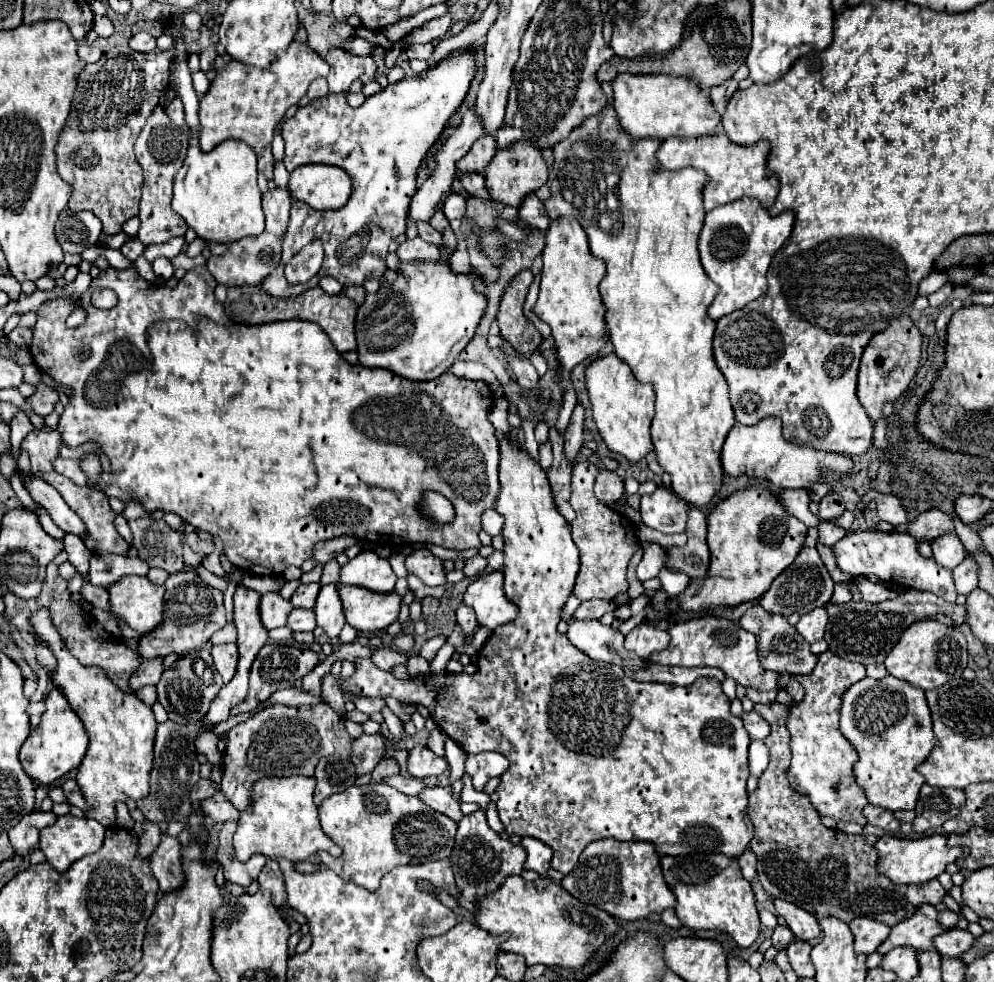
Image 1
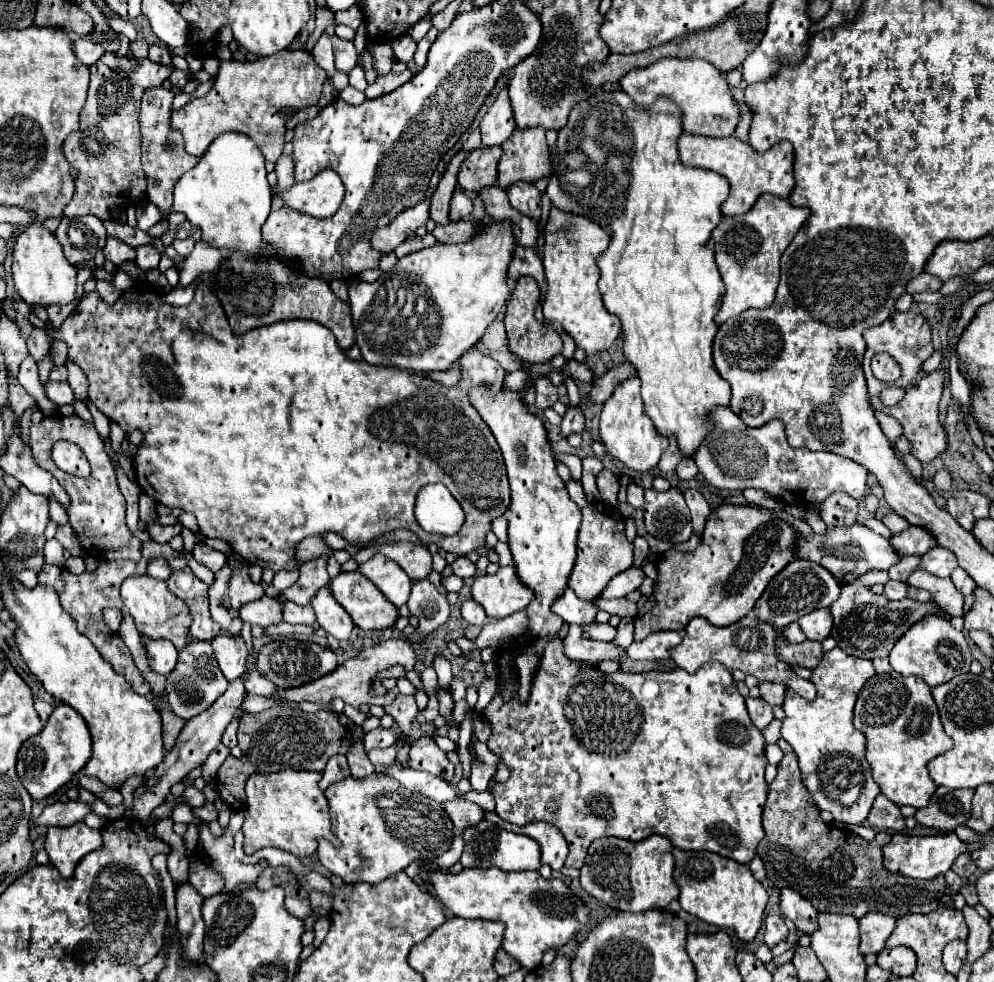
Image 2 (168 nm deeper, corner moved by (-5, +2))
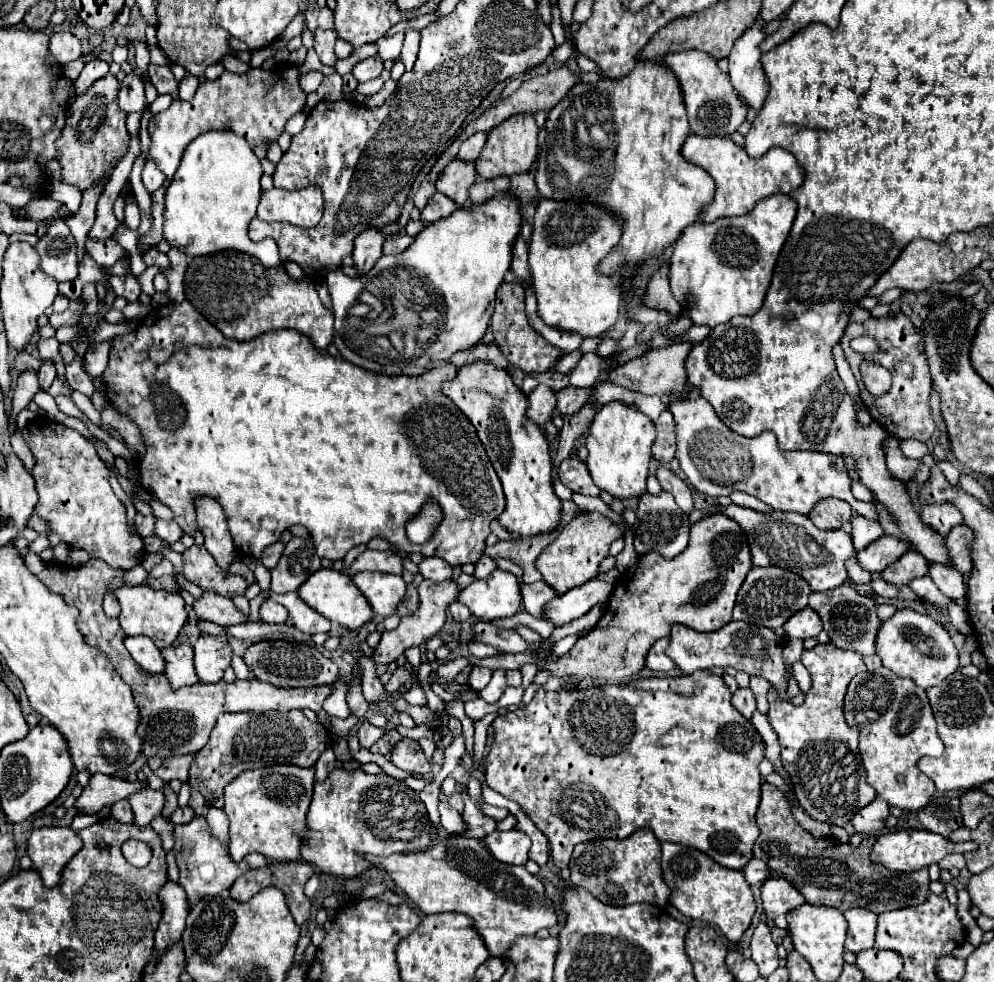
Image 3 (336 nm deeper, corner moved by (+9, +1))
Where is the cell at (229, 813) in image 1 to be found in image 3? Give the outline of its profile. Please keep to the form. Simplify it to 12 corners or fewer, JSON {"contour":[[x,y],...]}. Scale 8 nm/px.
{"contour":[[177,808],[171,816],[173,824],[187,824],[195,818],[195,812]]}

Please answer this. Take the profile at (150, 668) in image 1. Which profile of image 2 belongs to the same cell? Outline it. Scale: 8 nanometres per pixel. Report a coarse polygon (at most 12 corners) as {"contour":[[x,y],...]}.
{"contour":[[147,639],[149,665],[155,673],[175,669],[177,649],[165,639]]}

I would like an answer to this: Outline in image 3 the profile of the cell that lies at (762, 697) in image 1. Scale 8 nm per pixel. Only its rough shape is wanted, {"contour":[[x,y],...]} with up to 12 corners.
{"contour":[[751,678],[751,692],[757,710],[767,714],[767,692],[771,684],[765,678]]}

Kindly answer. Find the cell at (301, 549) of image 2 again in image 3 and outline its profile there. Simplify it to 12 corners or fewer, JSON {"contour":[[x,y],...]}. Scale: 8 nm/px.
{"contour":[[285,542],[267,546],[261,554],[263,566],[275,568],[283,556]]}

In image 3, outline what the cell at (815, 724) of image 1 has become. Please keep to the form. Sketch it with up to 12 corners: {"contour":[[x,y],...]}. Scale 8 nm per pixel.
{"contour":[[833,644],[805,650],[801,706],[777,696],[769,724],[797,800],[845,826],[875,798],[843,720],[863,672]]}

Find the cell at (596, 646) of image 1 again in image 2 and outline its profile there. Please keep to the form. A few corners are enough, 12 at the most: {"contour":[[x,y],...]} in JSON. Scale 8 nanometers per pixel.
{"contour":[[565,589],[551,611],[565,623],[593,623],[597,607]]}

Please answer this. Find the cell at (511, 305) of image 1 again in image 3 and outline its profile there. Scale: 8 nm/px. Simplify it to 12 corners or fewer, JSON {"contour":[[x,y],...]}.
{"contour":[[503,282],[491,318],[495,344],[511,366],[553,368],[561,350],[525,318],[525,290]]}

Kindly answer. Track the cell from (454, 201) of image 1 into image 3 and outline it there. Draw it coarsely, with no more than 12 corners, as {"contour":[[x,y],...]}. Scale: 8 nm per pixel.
{"contour":[[435,192],[421,210],[421,220],[433,224],[455,212],[445,194]]}

